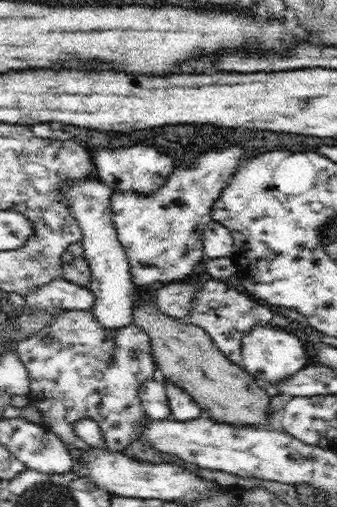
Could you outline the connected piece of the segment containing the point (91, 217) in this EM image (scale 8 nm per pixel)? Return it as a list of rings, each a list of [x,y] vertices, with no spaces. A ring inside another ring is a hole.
[[[96,177],[86,180],[74,179],[64,184],[65,199],[70,203],[70,211],[82,230],[83,257],[91,269],[88,289],[94,293],[92,314],[94,319],[107,330],[120,330],[132,324],[133,296],[138,286],[132,282],[132,271],[128,256],[116,231],[111,208],[112,193],[115,191]]]

